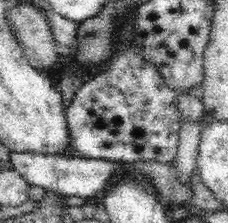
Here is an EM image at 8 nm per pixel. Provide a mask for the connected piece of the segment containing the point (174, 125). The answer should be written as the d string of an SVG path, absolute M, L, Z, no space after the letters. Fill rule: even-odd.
M131 43L127 49L118 53L115 60L111 62L110 67L105 67L102 73L92 76L89 81L84 81L79 90L77 90L73 102L71 102L69 107L65 110L68 144L83 158L100 158L119 163L133 163L139 160L154 160L155 162L162 162L163 164L173 162L178 151L178 136L179 129L181 128L180 118L177 115L177 111L175 111L175 96L183 92L183 90L173 90L172 88L165 86L165 84L163 84L161 72L157 72L152 64L144 63L142 61L142 56L138 53L137 47L135 47L135 43Z

